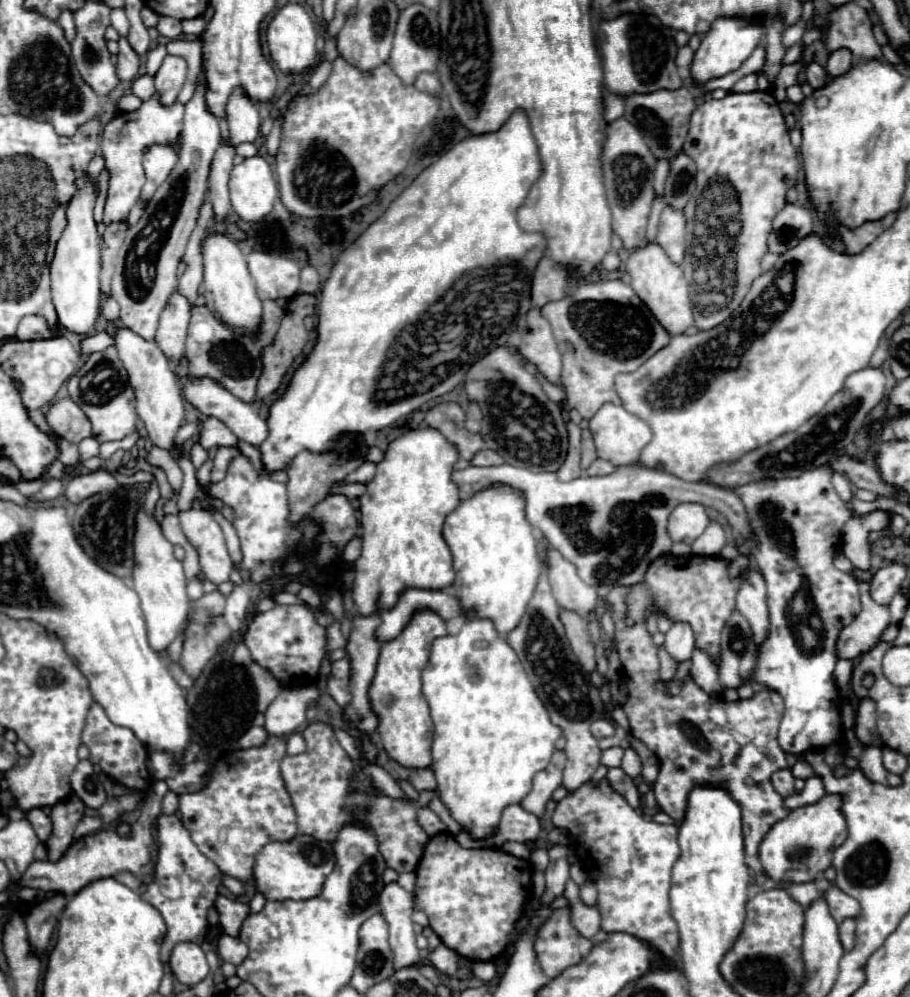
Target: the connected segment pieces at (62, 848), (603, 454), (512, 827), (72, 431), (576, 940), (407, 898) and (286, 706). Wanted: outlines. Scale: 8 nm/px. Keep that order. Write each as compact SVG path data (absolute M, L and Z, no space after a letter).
M71 795L65 801L51 807L49 817L53 821L53 833L45 841L47 855L51 861L59 861L65 855L65 851L69 849L69 845L75 841L73 833L75 833L77 821L83 817L83 809L85 809L85 805L75 795Z
M607 403L603 405L589 421L589 429L595 437L597 455L605 461L611 461L615 467L621 465L635 465L639 461L641 449L651 441L651 427L637 415L625 411L621 405Z
M509 805L501 815L497 835L493 835L489 843L493 843L495 847L501 847L505 841L529 843L539 837L539 831L541 823L537 815L525 811L521 805Z
M71 399L55 401L45 413L45 421L51 433L71 443L79 443L85 437L91 437L91 423L87 421L79 405L75 405L75 401Z
M555 909L551 921L539 929L535 951L547 977L559 977L567 967L583 961L593 941L583 937L571 923L571 909Z
M397 881L387 883L379 897L381 915L389 925L389 945L395 953L395 969L407 965L419 965L421 955L415 945L413 931L413 895L405 891Z
M315 685L283 689L265 711L265 729L271 735L291 735L307 723L307 709L319 703L323 691Z

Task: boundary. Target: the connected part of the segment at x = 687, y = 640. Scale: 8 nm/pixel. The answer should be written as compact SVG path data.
M677 621L667 633L665 633L665 649L671 653L671 657L681 663L691 657L695 649L695 633L689 623Z

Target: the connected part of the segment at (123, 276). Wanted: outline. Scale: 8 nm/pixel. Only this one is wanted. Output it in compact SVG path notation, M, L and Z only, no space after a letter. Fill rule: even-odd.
M201 69L201 73L197 75L195 93L185 105L185 123L181 131L183 145L179 151L179 161L167 181L163 181L157 187L155 195L149 199L139 223L127 231L111 279L111 297L121 307L121 323L141 335L145 341L155 339L159 315L167 305L167 297L177 289L177 265L183 259L187 241L197 225L207 195L209 167L213 161L213 153L221 141L219 119L209 111L205 93L207 77Z

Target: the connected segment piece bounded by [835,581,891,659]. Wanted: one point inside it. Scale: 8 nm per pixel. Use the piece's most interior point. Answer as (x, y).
(864, 633)

